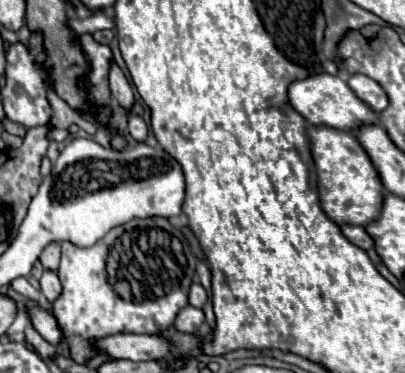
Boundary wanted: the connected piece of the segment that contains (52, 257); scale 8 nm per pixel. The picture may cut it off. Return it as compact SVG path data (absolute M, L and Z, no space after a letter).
M56 243L48 245L48 249L44 249L44 253L40 255L40 263L48 271L58 271L58 265L60 265L60 245L56 245Z

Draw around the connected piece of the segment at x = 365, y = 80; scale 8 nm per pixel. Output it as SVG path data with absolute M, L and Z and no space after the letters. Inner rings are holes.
M352 75L350 79L348 79L348 87L356 93L356 97L358 99L362 99L374 113L380 113L380 111L384 111L386 107L388 107L388 97L386 97L386 93L382 91L382 87L374 81L374 79L370 79L370 77L366 77L366 75Z

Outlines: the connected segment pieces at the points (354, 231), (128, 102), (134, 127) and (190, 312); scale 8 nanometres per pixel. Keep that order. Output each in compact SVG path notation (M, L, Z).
M340 225L342 233L346 235L346 239L350 243L354 243L356 247L368 251L370 247L374 247L374 241L370 239L370 235L364 231L364 227L358 227L358 225Z
M110 61L110 75L108 75L108 79L110 79L112 97L128 111L132 107L132 103L134 103L134 95L132 95L132 89L130 89L122 69L114 61Z
M128 111L128 133L130 133L136 141L144 141L146 135L148 135L148 125L144 123L144 119L138 117L138 115L132 115L130 111Z
M186 305L186 307L178 313L178 317L176 317L176 321L174 321L174 329L180 331L180 333L194 333L202 323L204 323L204 313L202 313L202 309L196 309L196 307L192 307L192 305Z

